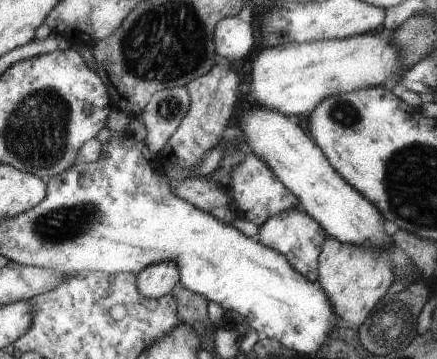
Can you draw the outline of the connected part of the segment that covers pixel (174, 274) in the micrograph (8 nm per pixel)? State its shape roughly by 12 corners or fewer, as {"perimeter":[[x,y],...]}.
{"perimeter":[[162,262],[137,274],[142,295],[160,299],[181,283],[176,262]]}

